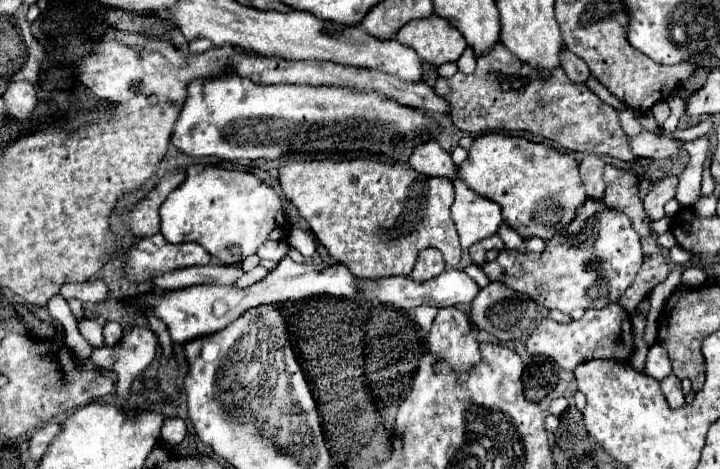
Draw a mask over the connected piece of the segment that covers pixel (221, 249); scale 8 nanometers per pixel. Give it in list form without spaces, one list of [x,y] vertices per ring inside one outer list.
[[[190,166],[186,180],[168,194],[160,206],[160,232],[172,244],[198,242],[224,264],[240,264],[270,238],[276,226],[284,226],[280,196],[256,176],[214,166]]]

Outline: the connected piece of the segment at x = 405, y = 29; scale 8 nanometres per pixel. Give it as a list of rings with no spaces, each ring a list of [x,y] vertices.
[[[436,14],[430,18],[420,18],[408,22],[398,30],[396,40],[418,52],[424,62],[440,66],[444,62],[458,60],[458,56],[468,46],[462,34],[446,20]]]

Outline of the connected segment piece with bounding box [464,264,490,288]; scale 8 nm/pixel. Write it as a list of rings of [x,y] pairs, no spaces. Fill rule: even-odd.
[[[476,264],[466,266],[466,268],[464,268],[464,272],[466,272],[466,274],[472,274],[472,276],[474,276],[474,280],[480,284],[480,288],[482,288],[484,284],[488,284],[488,282],[490,282],[490,278],[486,278],[486,272],[484,272],[480,266],[476,266]]]

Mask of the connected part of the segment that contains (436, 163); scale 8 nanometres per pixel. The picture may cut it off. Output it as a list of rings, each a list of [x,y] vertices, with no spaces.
[[[426,140],[422,144],[418,144],[412,154],[410,154],[410,166],[426,176],[452,176],[454,172],[454,162],[450,158],[450,154],[440,148],[438,142],[434,140]]]

